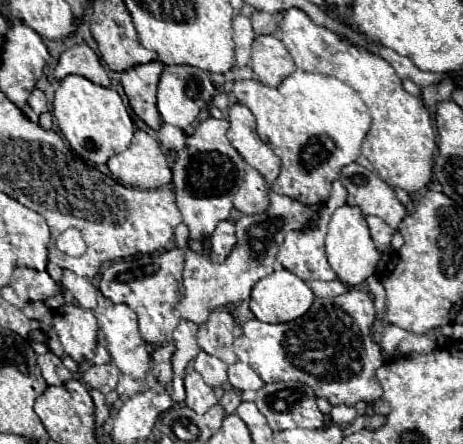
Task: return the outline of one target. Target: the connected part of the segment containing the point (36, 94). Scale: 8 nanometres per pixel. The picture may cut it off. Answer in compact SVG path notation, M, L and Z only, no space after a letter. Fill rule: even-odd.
M34 89L34 91L32 91L32 95L28 97L28 105L34 109L34 113L36 113L36 115L40 115L40 113L48 111L46 97L44 97L44 93L42 93L40 89Z

